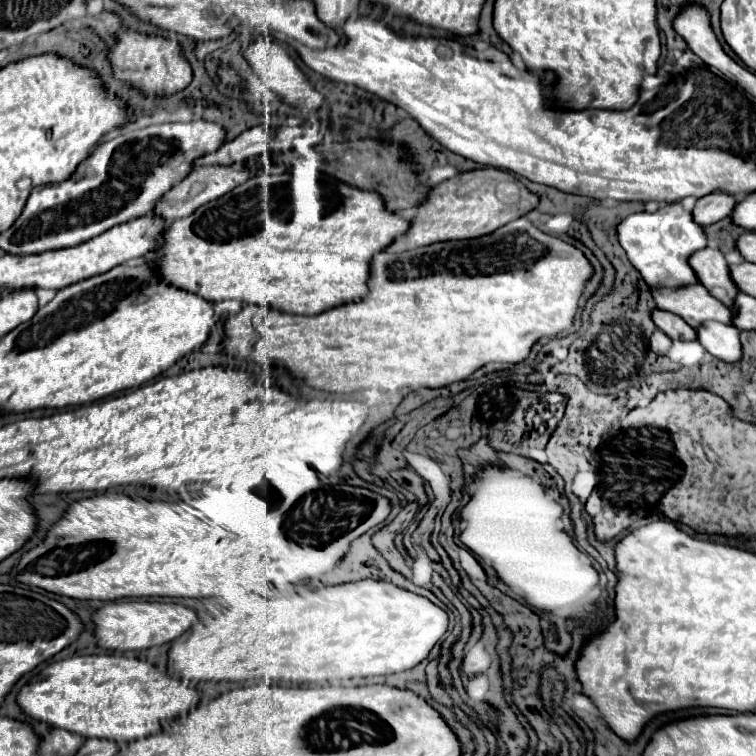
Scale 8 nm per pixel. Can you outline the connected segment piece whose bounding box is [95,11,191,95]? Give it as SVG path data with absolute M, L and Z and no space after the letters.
M101 11L101 15L95 15L95 31L109 45L109 59L117 79L127 81L149 95L171 95L191 83L191 65L187 63L179 41L127 29L121 17L113 11Z

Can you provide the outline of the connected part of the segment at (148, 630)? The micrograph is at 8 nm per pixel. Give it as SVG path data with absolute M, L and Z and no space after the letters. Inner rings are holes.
M123 599L111 601L101 607L95 617L97 627L97 643L105 649L119 651L143 651L155 645L171 643L181 637L197 623L197 613L181 603L165 603L165 601L143 601L143 599Z

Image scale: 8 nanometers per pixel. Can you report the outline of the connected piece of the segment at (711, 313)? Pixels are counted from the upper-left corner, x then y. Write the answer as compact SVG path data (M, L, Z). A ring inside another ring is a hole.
M691 285L681 289L651 289L655 303L663 311L671 311L683 317L693 329L705 321L721 321L733 325L733 311L717 301L703 285Z

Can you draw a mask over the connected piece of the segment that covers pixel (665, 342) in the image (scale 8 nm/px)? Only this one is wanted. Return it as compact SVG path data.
M657 329L653 335L651 335L651 339L649 339L649 347L657 353L657 355L665 355L669 349L671 349L671 339L661 331L661 329Z

